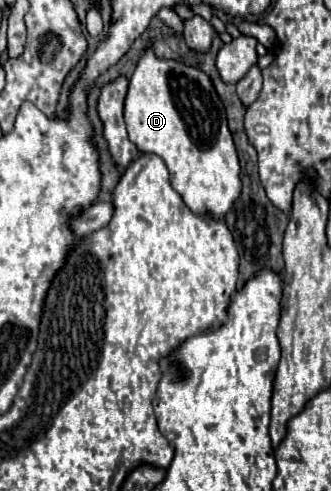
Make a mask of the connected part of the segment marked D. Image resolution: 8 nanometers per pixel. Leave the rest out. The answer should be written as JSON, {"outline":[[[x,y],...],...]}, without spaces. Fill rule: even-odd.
{"outline":[[[149,45],[133,71],[133,77],[129,79],[129,91],[125,97],[125,123],[129,139],[137,145],[141,153],[155,153],[165,161],[171,173],[173,189],[183,197],[185,205],[193,213],[199,215],[211,211],[219,219],[225,217],[225,213],[229,211],[229,207],[233,207],[237,195],[241,193],[239,157],[227,125],[225,105],[207,73],[197,67],[189,67],[177,59],[161,59],[157,57],[153,45]]]}

